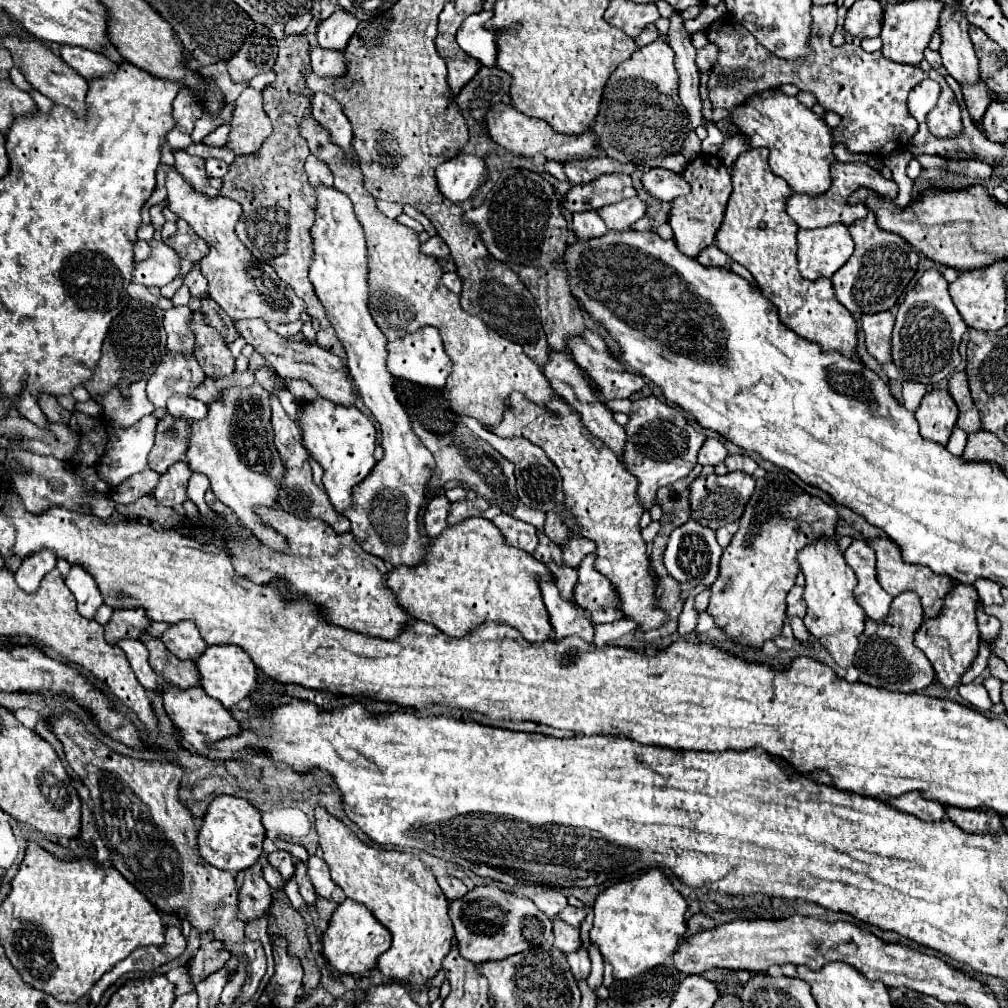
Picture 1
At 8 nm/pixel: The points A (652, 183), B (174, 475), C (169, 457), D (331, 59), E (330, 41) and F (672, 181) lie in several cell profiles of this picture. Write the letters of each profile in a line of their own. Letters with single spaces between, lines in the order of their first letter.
A F
B
C
D
E

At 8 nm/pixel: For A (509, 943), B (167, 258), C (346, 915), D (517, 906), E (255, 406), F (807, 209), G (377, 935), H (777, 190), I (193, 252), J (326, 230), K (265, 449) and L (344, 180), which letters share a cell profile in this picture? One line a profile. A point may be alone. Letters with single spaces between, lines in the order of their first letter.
A D
B
C G
E K
F
H
I
J
L

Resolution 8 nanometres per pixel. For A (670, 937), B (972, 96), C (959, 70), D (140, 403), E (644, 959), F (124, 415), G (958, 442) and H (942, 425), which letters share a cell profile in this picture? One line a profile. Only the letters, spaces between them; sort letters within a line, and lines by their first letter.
A E
B
C
D F
G
H

